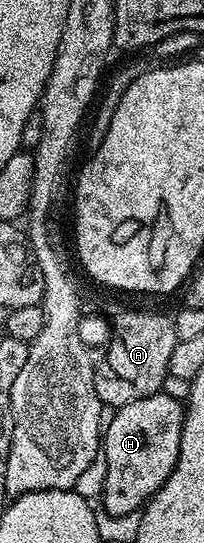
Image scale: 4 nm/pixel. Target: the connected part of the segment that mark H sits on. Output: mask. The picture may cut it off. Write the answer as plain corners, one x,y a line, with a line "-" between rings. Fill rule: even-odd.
161,391
119,406
109,421
107,418
102,429
102,454
106,461
103,512
110,516
135,514
170,479
180,454
184,410
178,399
170,399

